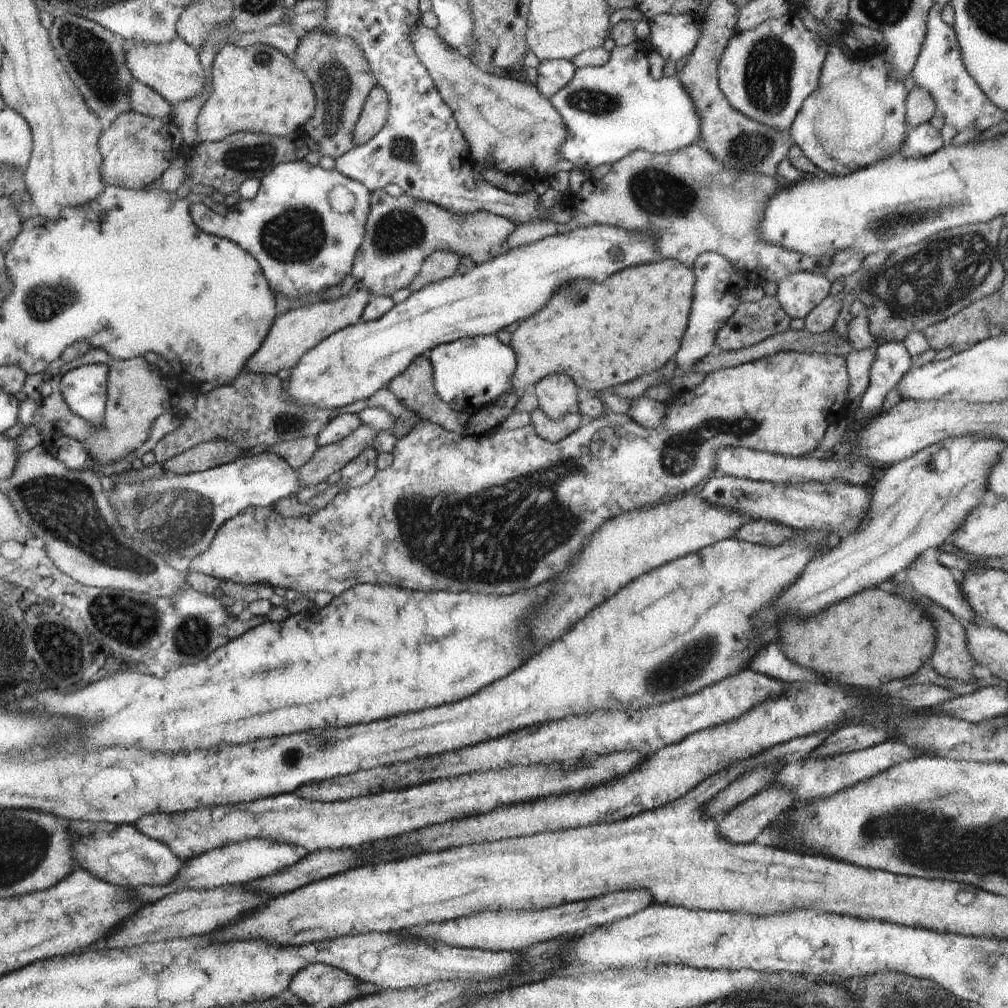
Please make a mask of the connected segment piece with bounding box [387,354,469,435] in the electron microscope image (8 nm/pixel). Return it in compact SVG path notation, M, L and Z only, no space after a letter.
M422 354L415 360L412 360L412 363L405 369L405 372L402 372L399 376L396 376L387 385L387 388L395 395L397 400L400 400L406 407L416 413L421 420L438 424L445 430L454 432L458 435L468 434L466 431L466 426L469 416L463 412L461 407L452 406L440 400L435 392L433 376L433 364L428 358L428 354Z

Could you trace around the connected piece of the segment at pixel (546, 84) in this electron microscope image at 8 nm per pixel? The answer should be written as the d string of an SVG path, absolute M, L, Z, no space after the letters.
M553 59L542 61L538 68L537 90L545 98L556 95L565 88L577 72L579 64L573 60Z

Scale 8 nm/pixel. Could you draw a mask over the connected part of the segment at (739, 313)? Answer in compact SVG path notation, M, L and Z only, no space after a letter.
M764 296L755 303L740 302L734 315L719 329L715 345L720 351L744 349L789 331L791 320L775 297Z

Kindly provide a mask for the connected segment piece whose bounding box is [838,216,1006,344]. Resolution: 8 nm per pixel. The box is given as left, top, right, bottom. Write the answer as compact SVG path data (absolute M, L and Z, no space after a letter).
M1003 216L986 223L973 223L941 231L924 241L900 248L876 269L860 268L838 280L844 284L844 312L855 300L865 306L871 335L882 336L883 344L902 343L910 332L923 332L934 324L960 313L970 304L997 292L1005 271L999 260L999 233Z

